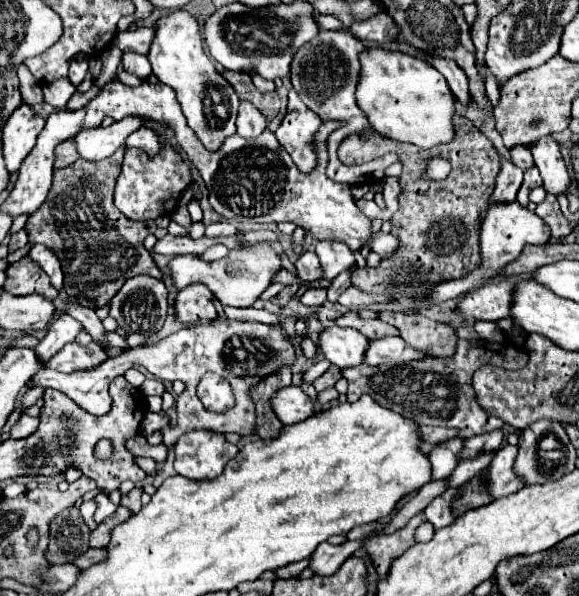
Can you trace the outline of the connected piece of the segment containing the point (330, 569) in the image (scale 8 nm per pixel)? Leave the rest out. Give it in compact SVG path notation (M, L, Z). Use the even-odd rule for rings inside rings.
M361 537L357 541L347 541L343 545L331 545L331 543L321 543L315 553L311 555L313 561L311 561L311 569L317 571L319 575L333 575L341 565L343 561L347 561L355 551L359 551L363 547L367 537Z

